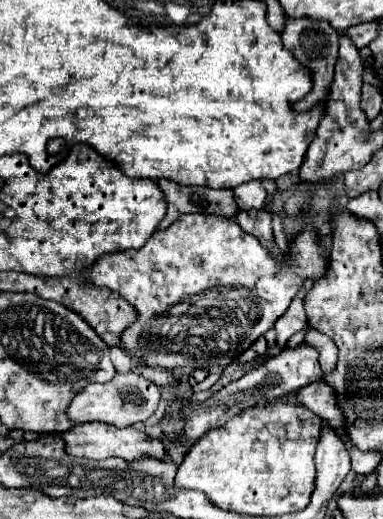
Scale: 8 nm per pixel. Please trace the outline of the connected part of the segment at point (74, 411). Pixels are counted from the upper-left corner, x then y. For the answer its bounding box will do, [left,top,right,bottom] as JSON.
[67,372,159,428]

